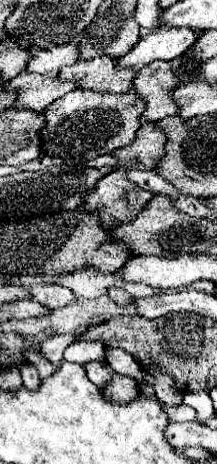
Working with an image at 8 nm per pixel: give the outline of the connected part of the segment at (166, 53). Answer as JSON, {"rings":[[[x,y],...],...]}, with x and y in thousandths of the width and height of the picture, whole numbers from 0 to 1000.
{"rings":[[[747,58],[700,67],[691,75],[654,80],[571,123],[535,127],[544,149],[654,149],[691,140],[700,131],[783,131],[829,123],[885,93],[903,93],[912,71],[839,58],[839,63],[793,63],[793,58]]]}

